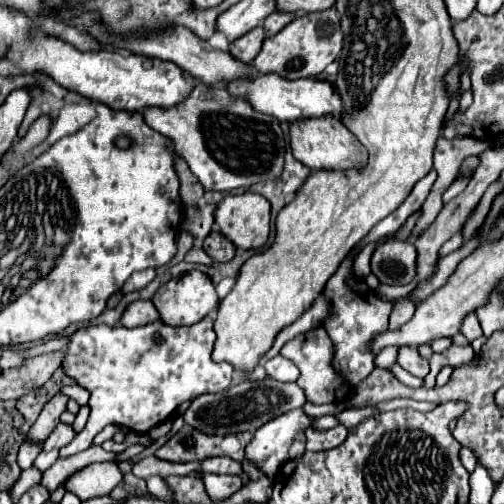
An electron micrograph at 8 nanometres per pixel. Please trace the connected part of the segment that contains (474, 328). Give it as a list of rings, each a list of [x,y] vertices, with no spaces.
[[[469,314],[469,316],[465,318],[461,332],[463,332],[463,336],[465,336],[467,340],[475,340],[475,338],[479,338],[479,336],[483,334],[483,330],[481,330],[479,320],[477,320],[477,316],[475,316],[475,314]]]

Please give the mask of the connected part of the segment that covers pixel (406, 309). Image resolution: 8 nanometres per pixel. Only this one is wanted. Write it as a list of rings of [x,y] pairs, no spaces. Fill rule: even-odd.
[[[407,294],[407,296],[403,296],[403,298],[399,298],[399,300],[393,302],[393,312],[389,316],[389,328],[399,328],[401,324],[407,322],[407,318],[413,316],[415,302],[409,296],[411,294]]]

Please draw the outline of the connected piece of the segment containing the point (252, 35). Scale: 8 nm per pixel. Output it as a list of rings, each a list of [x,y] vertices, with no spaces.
[[[259,26],[259,28],[255,28],[255,30],[247,32],[243,38],[237,38],[235,42],[231,42],[229,52],[231,52],[237,60],[249,64],[249,62],[255,58],[255,54],[261,50],[263,40],[265,40],[265,30]]]

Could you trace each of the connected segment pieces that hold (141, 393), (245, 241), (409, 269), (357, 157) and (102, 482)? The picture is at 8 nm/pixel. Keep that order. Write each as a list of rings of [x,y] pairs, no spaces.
[[[203,318],[201,322],[193,326],[167,326],[165,322],[151,322],[139,328],[123,328],[123,326],[87,326],[77,330],[71,336],[71,342],[67,346],[67,354],[63,360],[63,370],[67,376],[75,378],[77,384],[85,386],[91,390],[89,406],[91,406],[91,416],[87,426],[75,436],[75,440],[63,450],[59,450],[59,458],[69,458],[73,454],[79,454],[91,446],[91,440],[109,424],[121,426],[131,432],[145,434],[149,428],[165,422],[183,402],[205,394],[205,392],[221,392],[231,386],[231,364],[221,362],[215,364],[211,360],[213,352],[213,342],[215,342],[215,332],[213,332],[213,318]]]
[[[249,190],[237,196],[225,196],[217,204],[215,224],[237,248],[259,248],[269,238],[271,206],[263,196]]]
[[[387,240],[373,252],[371,270],[381,284],[407,286],[417,274],[417,250],[411,242]]]
[[[333,116],[307,118],[307,120],[301,120],[299,124],[291,124],[291,150],[293,150],[293,156],[301,164],[309,166],[311,170],[337,170],[337,168],[363,170],[363,166],[367,164],[365,146],[355,138],[355,134],[351,134],[343,126],[341,120]]]
[[[101,462],[101,464],[91,464],[83,468],[81,472],[73,474],[65,490],[71,494],[77,494],[81,500],[89,500],[95,496],[109,494],[117,484],[121,482],[121,472],[115,462]]]

